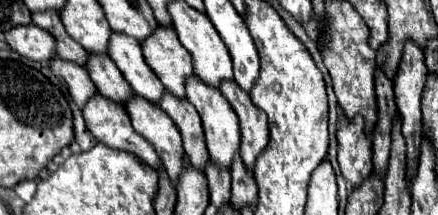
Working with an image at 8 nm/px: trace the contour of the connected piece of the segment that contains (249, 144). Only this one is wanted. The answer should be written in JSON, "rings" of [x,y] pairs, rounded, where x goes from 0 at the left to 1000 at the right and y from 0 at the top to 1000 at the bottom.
{"rings":[[[514,391],[505,437],[518,456],[550,577],[550,735],[568,800],[578,800],[587,735],[614,670],[614,577],[610,540],[573,474],[564,428],[550,428],[541,391]]]}

